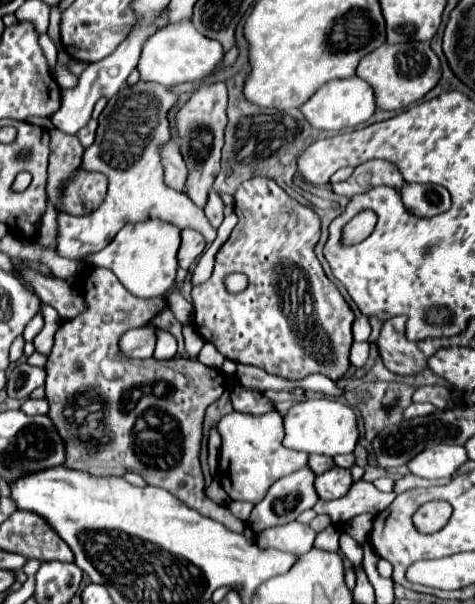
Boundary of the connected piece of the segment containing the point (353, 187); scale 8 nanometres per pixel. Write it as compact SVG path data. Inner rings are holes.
M372 159L372 161L362 163L360 167L356 167L354 173L350 175L350 179L346 179L342 183L334 183L332 189L338 195L352 197L356 193L364 193L378 185L390 185L394 189L400 189L404 185L404 177L402 177L400 169L396 169L396 165L392 165L390 161Z

